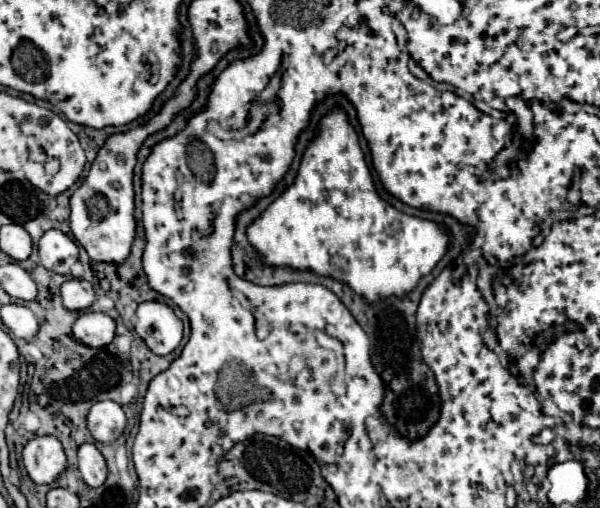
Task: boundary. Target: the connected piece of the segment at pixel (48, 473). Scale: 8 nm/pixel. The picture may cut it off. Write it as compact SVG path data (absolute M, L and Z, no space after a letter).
M52 435L34 437L26 443L22 451L24 467L30 479L38 485L50 485L66 469L66 455L62 443Z

